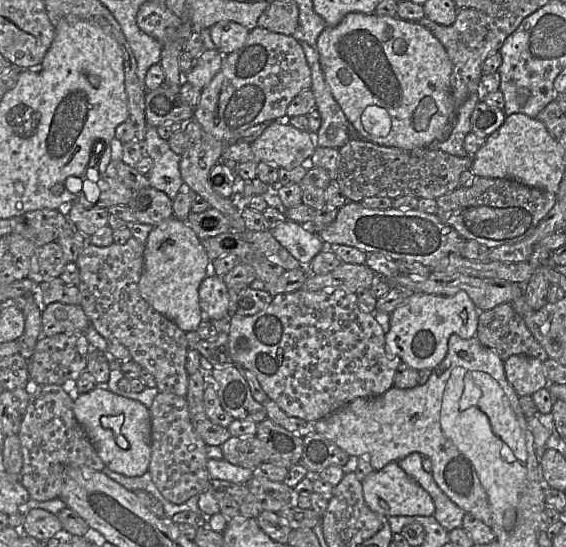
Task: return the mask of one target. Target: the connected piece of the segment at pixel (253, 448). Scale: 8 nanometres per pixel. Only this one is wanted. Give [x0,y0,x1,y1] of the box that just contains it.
[221,436,265,468]

